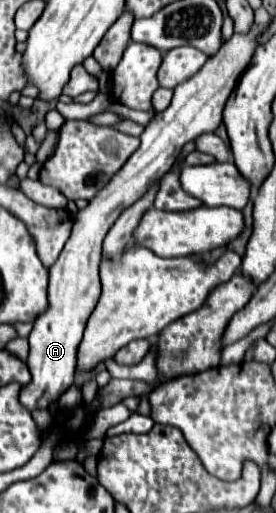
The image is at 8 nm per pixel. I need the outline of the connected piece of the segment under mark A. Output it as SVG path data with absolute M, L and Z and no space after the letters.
M253 27L249 37L233 37L219 49L217 55L209 57L205 69L193 77L193 81L185 81L185 85L177 85L171 105L155 113L155 117L145 125L141 133L139 149L129 157L129 161L121 167L121 173L109 181L93 201L85 209L75 215L75 225L71 237L61 251L57 263L49 269L49 307L35 319L33 331L29 335L29 371L33 375L31 383L21 389L21 401L27 409L49 407L49 403L57 401L57 397L73 385L73 375L77 367L77 347L83 339L83 331L89 315L93 313L99 295L101 295L101 279L99 279L99 263L101 263L101 245L117 221L117 217L131 207L141 195L147 193L175 163L183 145L197 139L203 133L211 133L221 125L223 107L227 97L231 95L235 83L241 73L247 69L253 51L257 47L259 31Z

